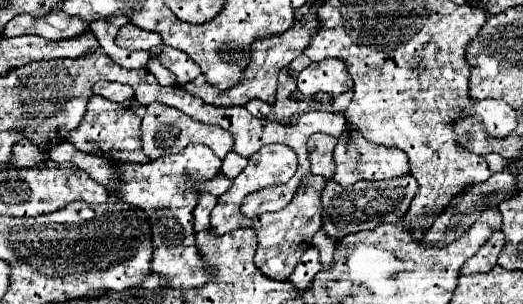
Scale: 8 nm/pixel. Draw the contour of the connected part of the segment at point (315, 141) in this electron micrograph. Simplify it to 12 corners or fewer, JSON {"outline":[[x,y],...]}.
{"outline":[[330,134],[308,138],[310,172],[326,180],[334,174]]}

